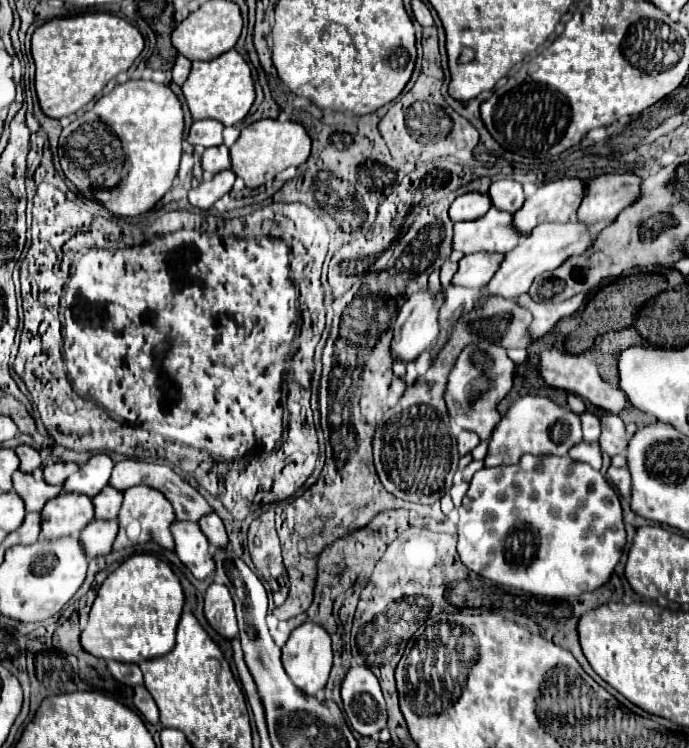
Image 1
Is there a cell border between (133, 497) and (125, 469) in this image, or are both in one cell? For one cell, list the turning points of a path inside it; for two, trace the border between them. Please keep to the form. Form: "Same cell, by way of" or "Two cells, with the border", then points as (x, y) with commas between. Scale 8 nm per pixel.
Two cells, with the border (123, 491), (132, 486), (145, 484), (158, 492), (162, 492), (174, 509), (175, 519)

